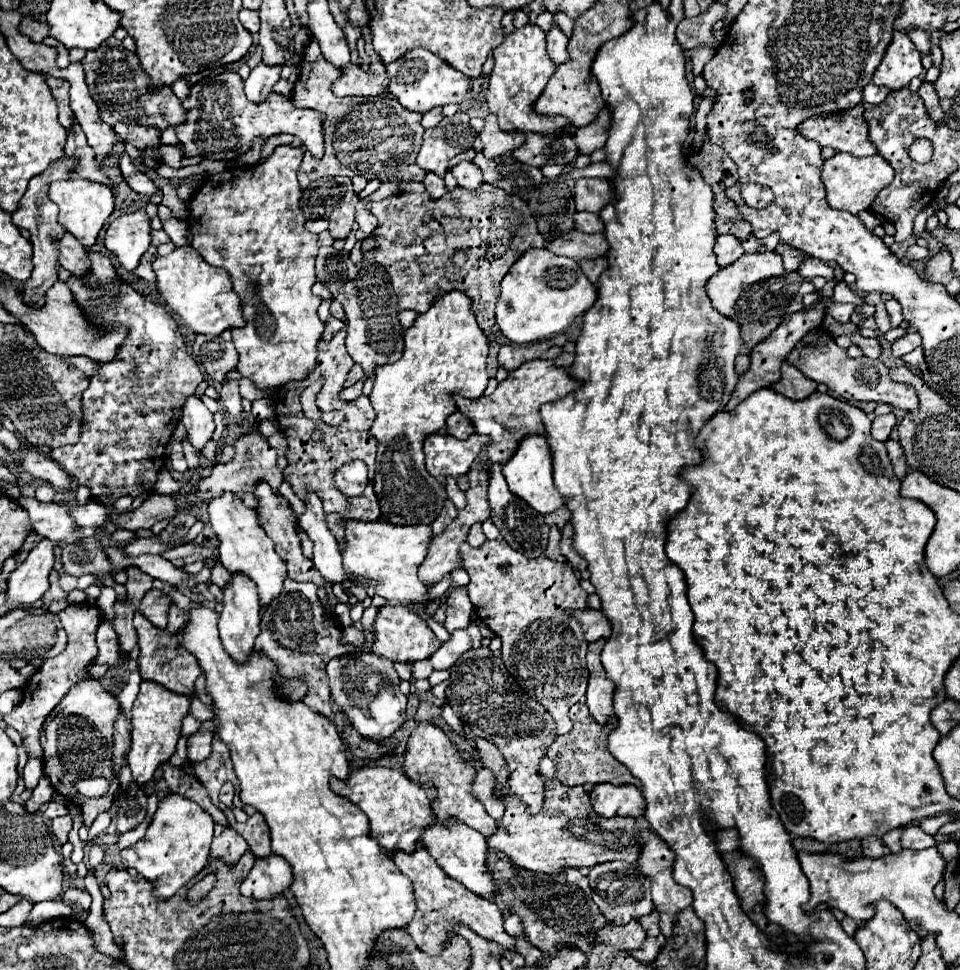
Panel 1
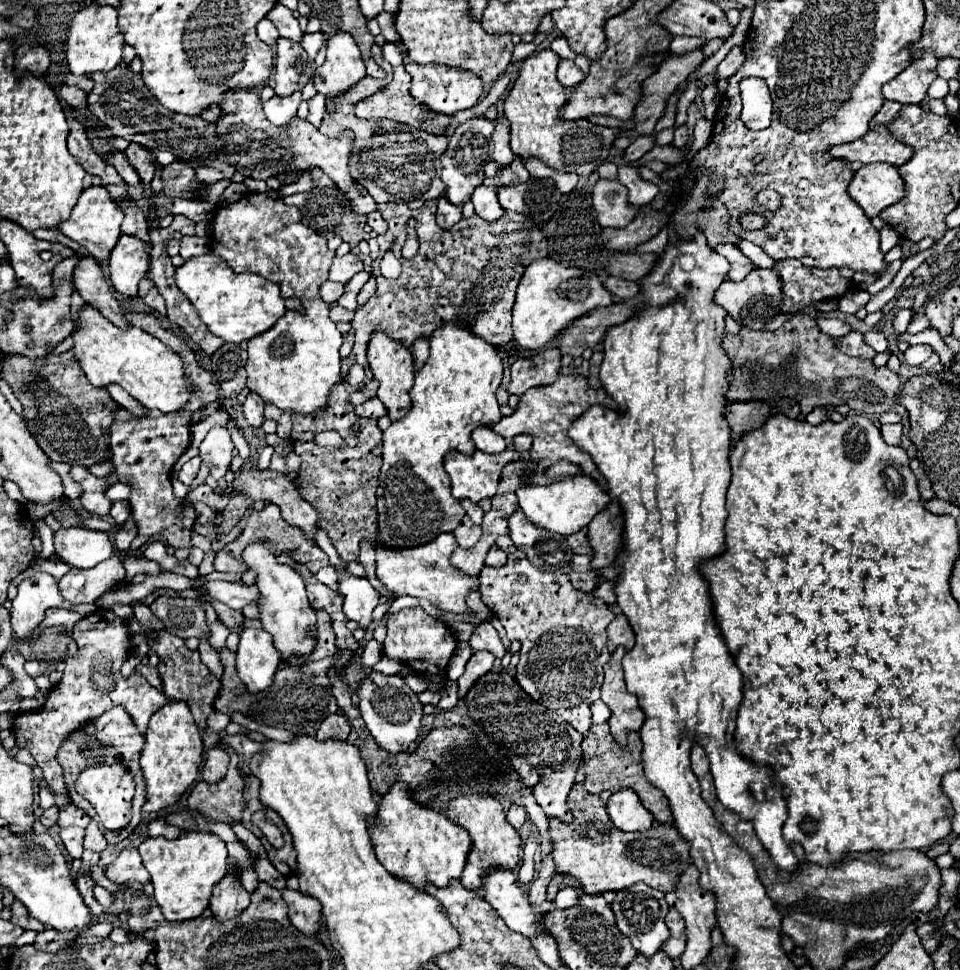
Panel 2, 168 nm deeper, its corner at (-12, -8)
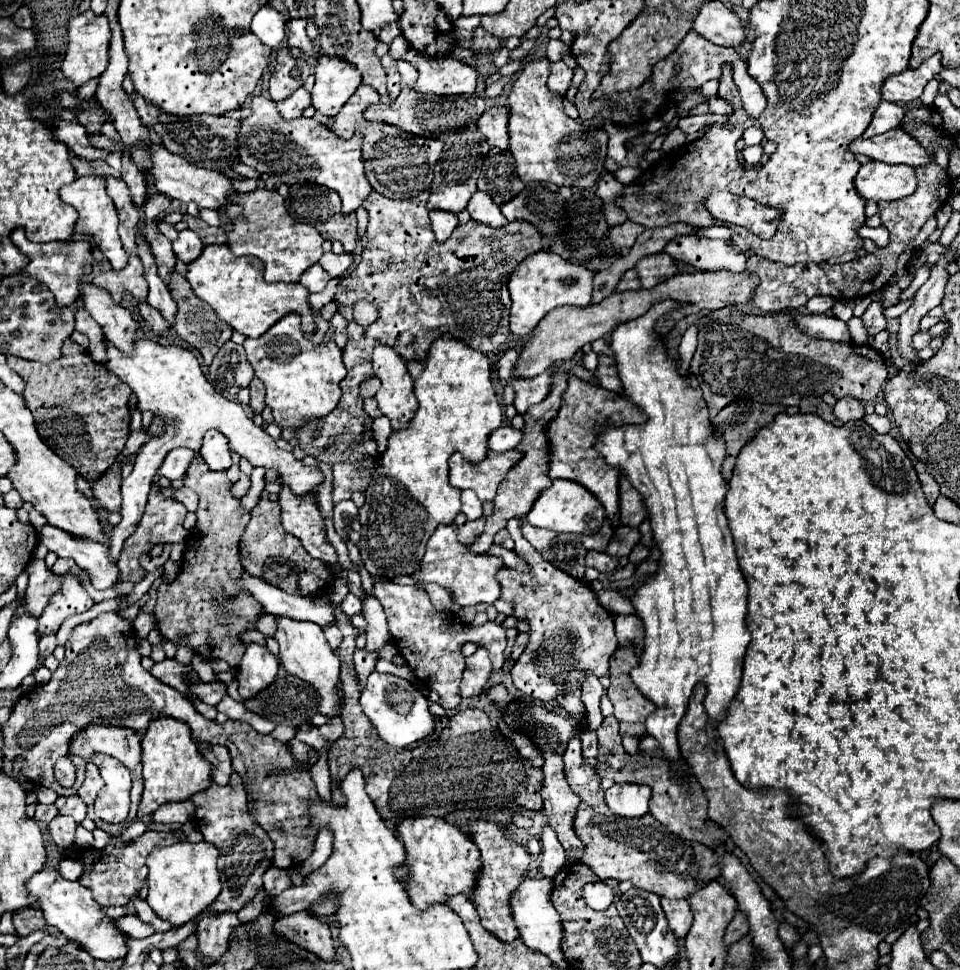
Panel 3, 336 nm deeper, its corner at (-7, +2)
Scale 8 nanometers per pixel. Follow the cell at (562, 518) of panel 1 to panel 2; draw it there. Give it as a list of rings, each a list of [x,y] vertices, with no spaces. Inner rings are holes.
[[[586,527],[580,529],[580,531],[574,533],[574,535],[568,535],[566,541],[568,541],[568,545],[570,545],[570,549],[572,549],[574,553],[586,553],[586,555],[590,553],[590,545],[586,543]]]

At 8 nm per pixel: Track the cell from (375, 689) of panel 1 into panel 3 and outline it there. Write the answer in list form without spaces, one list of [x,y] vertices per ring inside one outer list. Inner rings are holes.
[[[373,673],[367,681],[367,687],[361,689],[361,705],[369,721],[379,731],[379,737],[389,743],[391,747],[409,747],[415,741],[429,737],[435,729],[435,717],[429,711],[427,697],[407,679],[387,675],[387,673]]]

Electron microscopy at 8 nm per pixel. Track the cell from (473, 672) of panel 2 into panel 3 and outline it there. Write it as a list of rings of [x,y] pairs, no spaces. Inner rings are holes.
[[[479,647],[475,655],[467,657],[467,669],[461,681],[461,697],[477,697],[485,691],[489,675],[491,675],[491,661],[485,647]]]

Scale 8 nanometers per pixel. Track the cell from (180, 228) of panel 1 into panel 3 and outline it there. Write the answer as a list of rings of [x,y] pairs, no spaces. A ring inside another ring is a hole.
[[[185,229],[179,233],[179,239],[173,243],[173,251],[175,255],[183,261],[183,263],[189,263],[189,261],[195,261],[199,255],[201,255],[201,249],[205,245],[201,243],[199,235],[193,233],[191,229]]]

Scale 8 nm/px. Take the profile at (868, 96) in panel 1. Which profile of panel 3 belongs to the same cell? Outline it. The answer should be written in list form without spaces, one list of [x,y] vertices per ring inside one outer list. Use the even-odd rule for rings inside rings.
[[[881,101],[881,105],[877,107],[873,121],[869,123],[863,137],[869,139],[869,137],[875,137],[875,135],[881,135],[881,133],[887,133],[887,131],[899,127],[901,121],[903,121],[903,115],[905,115],[903,107],[889,103],[889,101]]]

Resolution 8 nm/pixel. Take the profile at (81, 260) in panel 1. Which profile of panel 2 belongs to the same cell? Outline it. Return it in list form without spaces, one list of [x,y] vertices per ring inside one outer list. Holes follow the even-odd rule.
[[[92,255],[80,257],[74,269],[74,289],[84,297],[86,303],[98,307],[106,319],[116,323],[118,327],[130,325],[124,315],[120,313],[120,303],[112,293],[98,261]]]

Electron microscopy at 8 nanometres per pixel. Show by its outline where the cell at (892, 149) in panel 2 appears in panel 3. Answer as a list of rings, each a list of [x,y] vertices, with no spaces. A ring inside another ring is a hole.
[[[901,127],[871,137],[871,139],[855,139],[849,145],[851,153],[863,153],[869,159],[877,159],[889,165],[911,165],[911,167],[925,167],[933,161],[927,149]]]

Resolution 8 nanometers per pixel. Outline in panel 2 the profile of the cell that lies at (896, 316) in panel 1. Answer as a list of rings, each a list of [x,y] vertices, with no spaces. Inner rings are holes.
[[[914,313],[912,319],[910,319],[910,323],[908,323],[908,333],[920,333],[920,331],[924,331],[928,327],[930,327],[930,321],[926,319],[926,315],[924,313],[922,315]]]

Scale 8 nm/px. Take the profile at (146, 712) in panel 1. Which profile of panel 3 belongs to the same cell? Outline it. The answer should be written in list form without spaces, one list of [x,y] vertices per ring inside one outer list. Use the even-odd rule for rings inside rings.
[[[171,717],[155,719],[147,729],[141,747],[145,789],[137,817],[153,815],[161,805],[171,801],[187,801],[193,797],[193,793],[199,793],[199,789],[207,789],[209,783],[213,783],[213,765],[199,753],[195,741],[191,739],[191,729],[185,723]]]

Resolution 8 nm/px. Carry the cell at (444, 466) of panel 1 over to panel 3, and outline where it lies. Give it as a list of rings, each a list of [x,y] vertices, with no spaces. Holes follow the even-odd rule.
[[[489,451],[485,461],[469,463],[455,453],[449,459],[449,481],[457,489],[473,489],[481,501],[493,501],[505,473],[509,473],[509,469],[513,469],[521,457],[521,451]]]

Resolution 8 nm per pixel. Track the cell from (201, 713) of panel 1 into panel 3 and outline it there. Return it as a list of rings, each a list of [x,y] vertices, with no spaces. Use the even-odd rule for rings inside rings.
[[[278,725],[275,730],[271,733],[271,735],[283,742],[288,743],[291,739],[293,739],[296,735],[298,727],[293,727],[289,725]]]

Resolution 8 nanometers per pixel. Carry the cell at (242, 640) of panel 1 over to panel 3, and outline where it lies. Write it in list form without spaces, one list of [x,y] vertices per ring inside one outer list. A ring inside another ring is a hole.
[[[255,643],[247,645],[237,673],[239,695],[243,697],[243,701],[253,699],[259,691],[271,685],[277,677],[277,669],[279,665],[267,647],[261,647]]]

